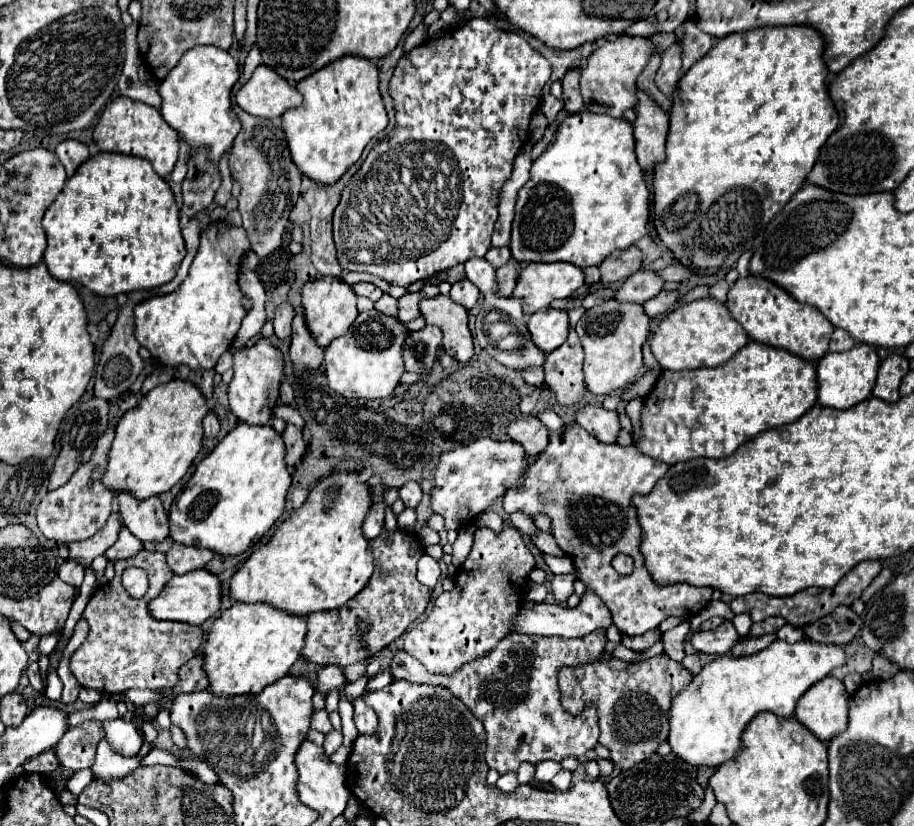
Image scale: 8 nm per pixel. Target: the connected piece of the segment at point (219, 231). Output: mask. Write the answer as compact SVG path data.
M212 222L206 232L200 236L200 248L198 254L190 266L190 272L186 280L170 294L154 296L144 302L140 302L134 308L134 334L140 346L148 348L154 360L162 362L164 366L188 366L192 370L212 370L220 358L222 352L226 352L232 346L232 340L238 334L240 322L246 316L246 310L242 306L242 290L238 286L238 272L242 256L248 252L250 244L246 238L244 228L228 226L226 222Z

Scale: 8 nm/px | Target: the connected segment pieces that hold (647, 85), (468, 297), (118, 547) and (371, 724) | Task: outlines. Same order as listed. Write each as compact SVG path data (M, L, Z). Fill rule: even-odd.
M654 50L652 56L650 56L650 60L648 60L648 64L646 64L646 68L644 68L642 74L638 76L636 84L638 84L638 88L640 88L642 92L648 92L648 96L652 96L652 100L654 100L656 104L660 104L662 110L670 110L670 104L672 104L672 102L670 102L670 100L656 88L656 84L654 84L654 76L656 76L658 66L660 66L660 52Z
M460 280L456 284L452 284L452 290L448 294L456 304L464 306L466 310L474 308L478 298L480 298L480 292L474 288L474 284L470 280Z
M124 526L120 530L120 536L118 540L114 542L114 546L110 546L104 556L108 562L118 562L118 560L124 560L124 558L130 558L134 556L136 552L142 550L142 542L138 538L130 538L130 530Z
M358 696L354 700L354 720L356 720L356 728L360 734L374 734L378 720L376 720L376 712L364 702L364 696Z

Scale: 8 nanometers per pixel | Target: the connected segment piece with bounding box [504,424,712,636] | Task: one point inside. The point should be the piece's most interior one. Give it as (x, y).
(585, 488)

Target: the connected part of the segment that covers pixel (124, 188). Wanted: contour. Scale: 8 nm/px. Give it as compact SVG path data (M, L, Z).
M100 152L86 160L46 210L42 228L48 238L44 250L44 264L50 274L64 282L80 282L92 294L116 296L136 290L152 290L170 282L186 254L180 230L180 216L176 200L164 178L160 178L152 164L144 158Z

